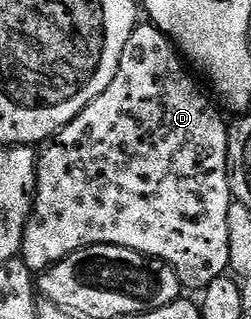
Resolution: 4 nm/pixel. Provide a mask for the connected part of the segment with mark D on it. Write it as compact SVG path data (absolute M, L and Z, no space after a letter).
M150 23L136 24L129 43L125 43L125 51L121 51L121 63L117 75L113 75L113 83L109 83L109 87L105 87L105 91L101 91L97 99L90 101L64 129L55 134L44 153L38 154L35 166L35 200L31 202L31 214L23 236L22 260L27 260L31 265L39 265L38 267L50 267L73 255L73 251L81 251L90 245L116 245L144 253L147 257L156 257L166 265L171 265L179 276L180 286L184 290L196 291L206 289L209 283L213 283L213 279L228 272L229 207L233 204L231 178L227 168L229 125L226 120L223 122L222 115L215 110L216 102L199 90L198 83L187 74L186 68L188 69L188 66L184 58L167 34Z

